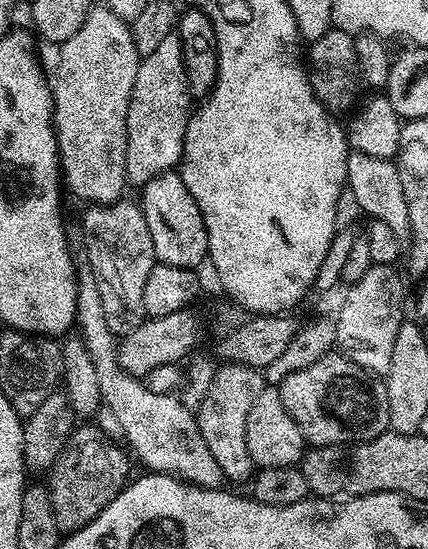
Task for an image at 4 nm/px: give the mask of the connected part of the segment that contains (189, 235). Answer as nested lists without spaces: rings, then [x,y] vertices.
[[[170,172],[155,176],[146,186],[140,187],[139,194],[139,205],[147,220],[147,229],[151,231],[151,244],[155,244],[158,263],[188,270],[197,270],[201,265],[206,265],[209,237],[203,212],[199,212],[195,196],[187,192],[187,184],[183,184],[180,173]]]

